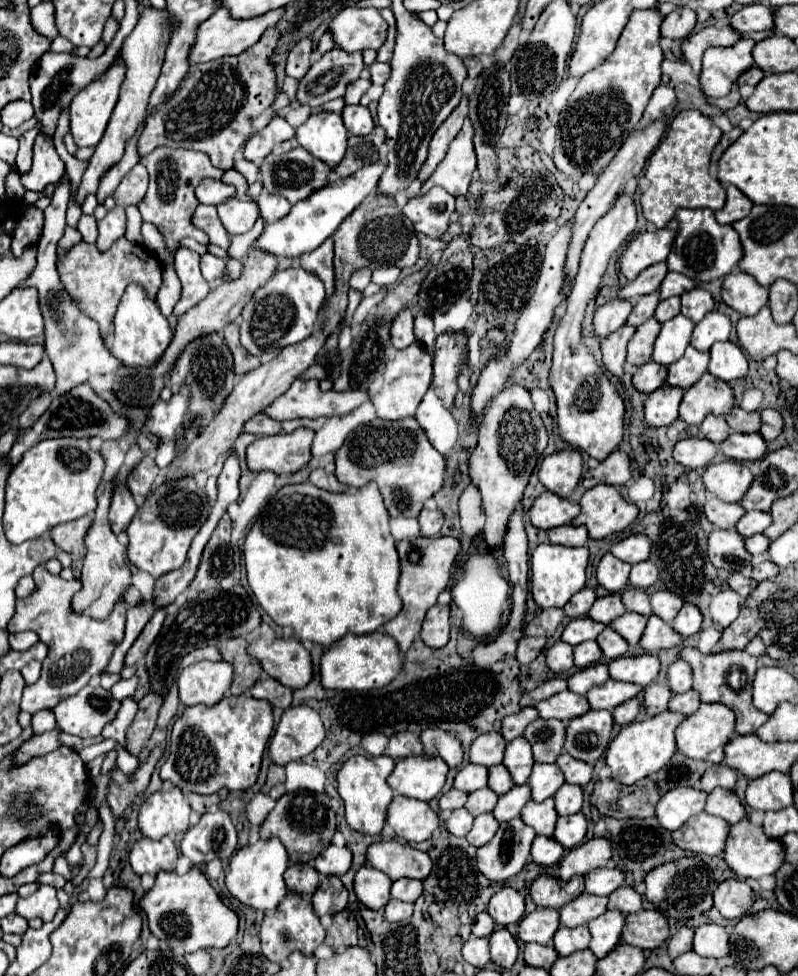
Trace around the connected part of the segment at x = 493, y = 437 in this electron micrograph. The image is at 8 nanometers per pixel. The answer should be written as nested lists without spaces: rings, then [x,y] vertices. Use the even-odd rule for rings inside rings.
[[[509,384],[491,400],[487,412],[483,414],[479,426],[479,442],[469,460],[471,482],[483,494],[483,510],[487,514],[483,534],[491,548],[503,544],[507,520],[515,510],[515,504],[521,502],[527,480],[545,446],[547,446],[547,432],[541,422],[541,416],[533,408],[529,390],[517,384]]]

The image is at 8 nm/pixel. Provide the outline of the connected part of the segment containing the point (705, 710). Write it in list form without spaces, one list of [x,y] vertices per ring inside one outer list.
[[[701,704],[695,714],[687,716],[677,726],[677,730],[675,730],[677,750],[689,758],[695,758],[695,760],[705,760],[711,764],[723,762],[723,748],[735,732],[735,720],[733,718],[735,718],[733,712],[723,704]]]

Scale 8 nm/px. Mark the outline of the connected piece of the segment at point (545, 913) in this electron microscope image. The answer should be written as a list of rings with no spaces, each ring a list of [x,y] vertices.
[[[537,908],[519,922],[517,936],[523,942],[549,944],[557,928],[559,928],[559,912],[553,908]]]

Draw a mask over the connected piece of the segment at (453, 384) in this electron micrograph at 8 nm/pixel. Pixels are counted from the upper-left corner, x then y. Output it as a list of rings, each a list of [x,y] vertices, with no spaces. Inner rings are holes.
[[[463,332],[443,334],[437,338],[437,344],[435,344],[433,384],[435,384],[435,394],[443,400],[447,408],[453,406],[455,394],[459,390],[457,376],[461,374],[461,364],[467,358],[465,344],[467,344],[467,338]]]

